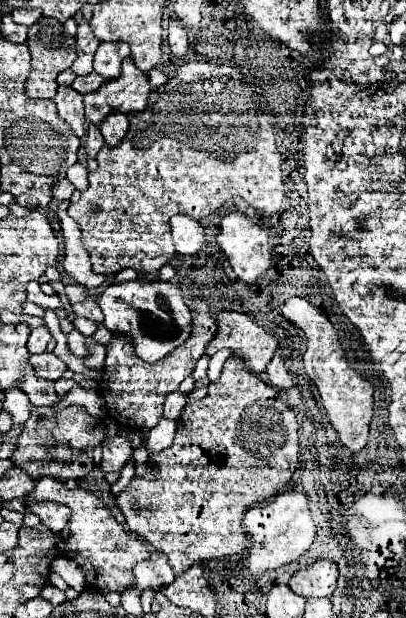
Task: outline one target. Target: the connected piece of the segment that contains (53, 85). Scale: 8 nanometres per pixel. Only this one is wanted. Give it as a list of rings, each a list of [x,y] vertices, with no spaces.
[[[42,17],[38,23],[34,23],[30,27],[26,43],[28,43],[30,53],[32,53],[32,69],[30,69],[30,75],[26,79],[26,95],[34,97],[34,99],[38,99],[38,97],[52,99],[56,95],[56,89],[58,89],[58,83],[56,83],[58,73],[70,69],[74,59],[78,57],[76,55],[76,39],[70,37],[64,31],[64,25],[58,23],[56,19]]]

